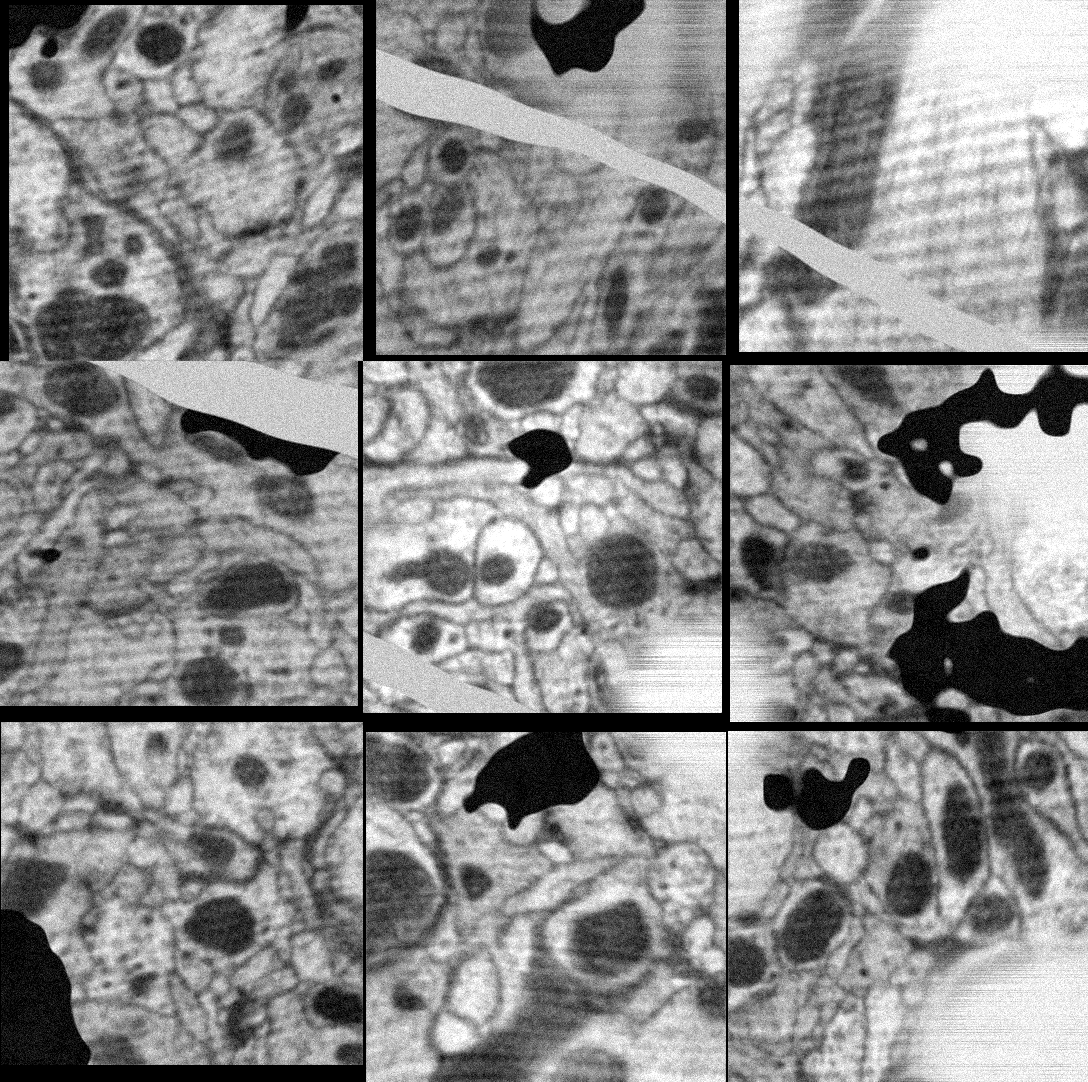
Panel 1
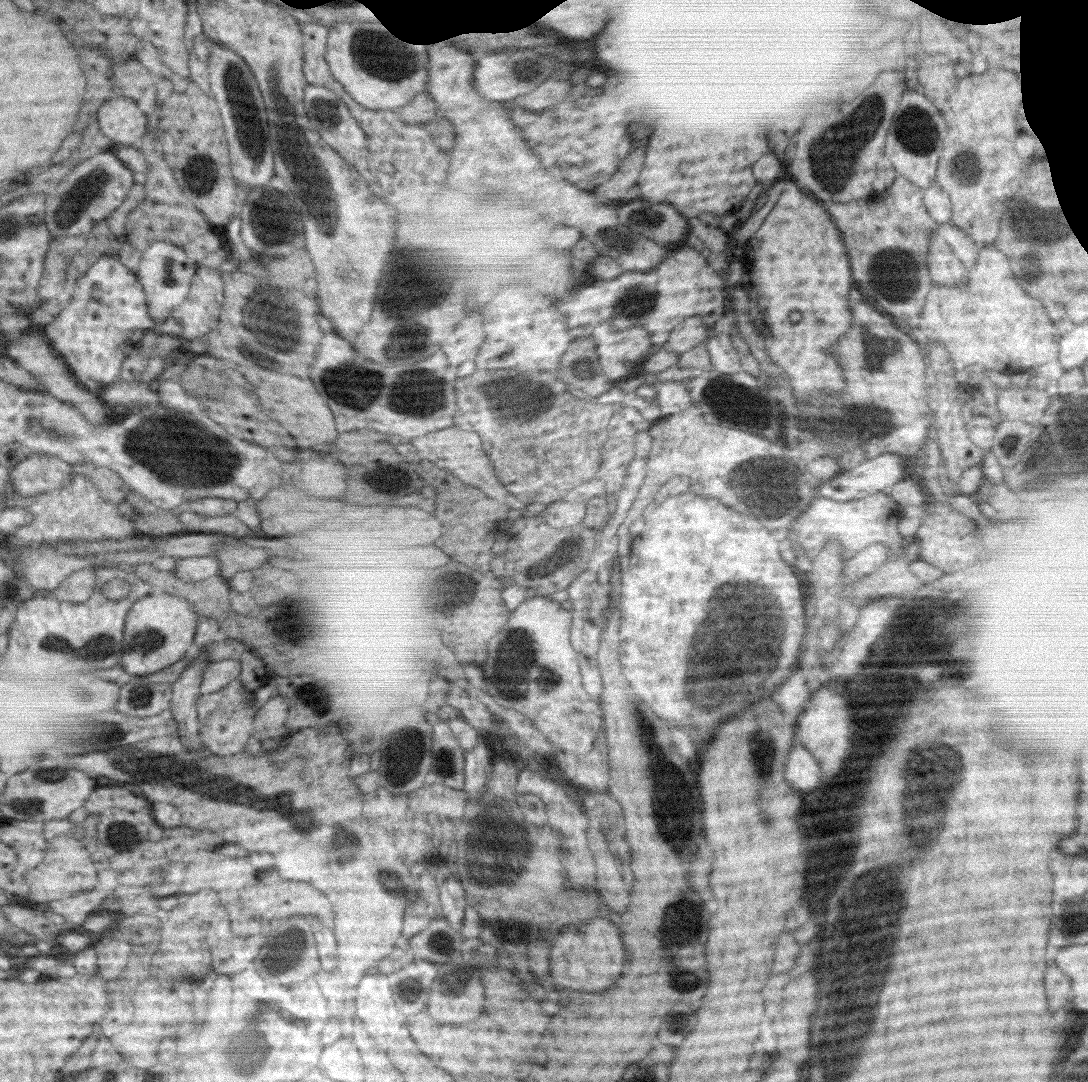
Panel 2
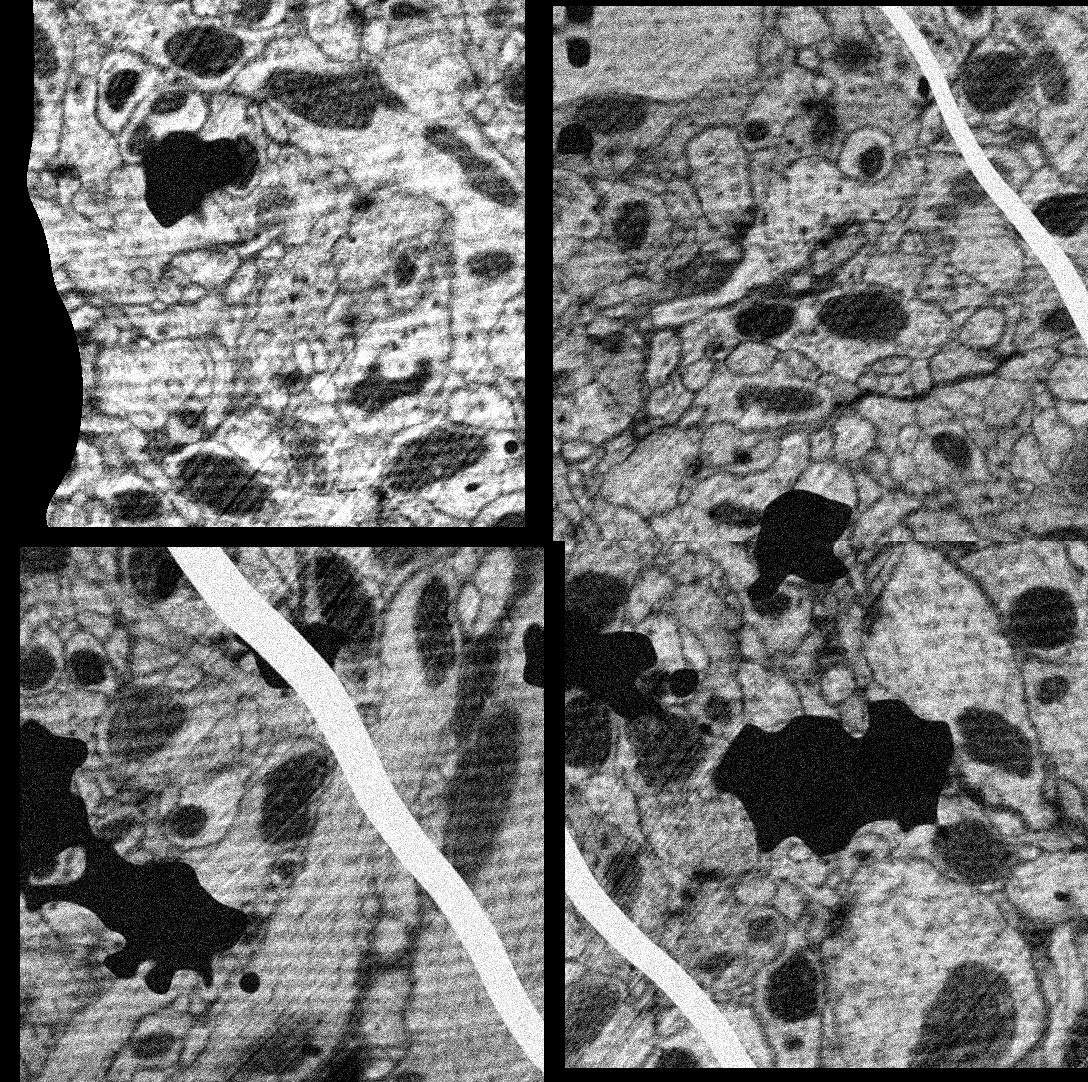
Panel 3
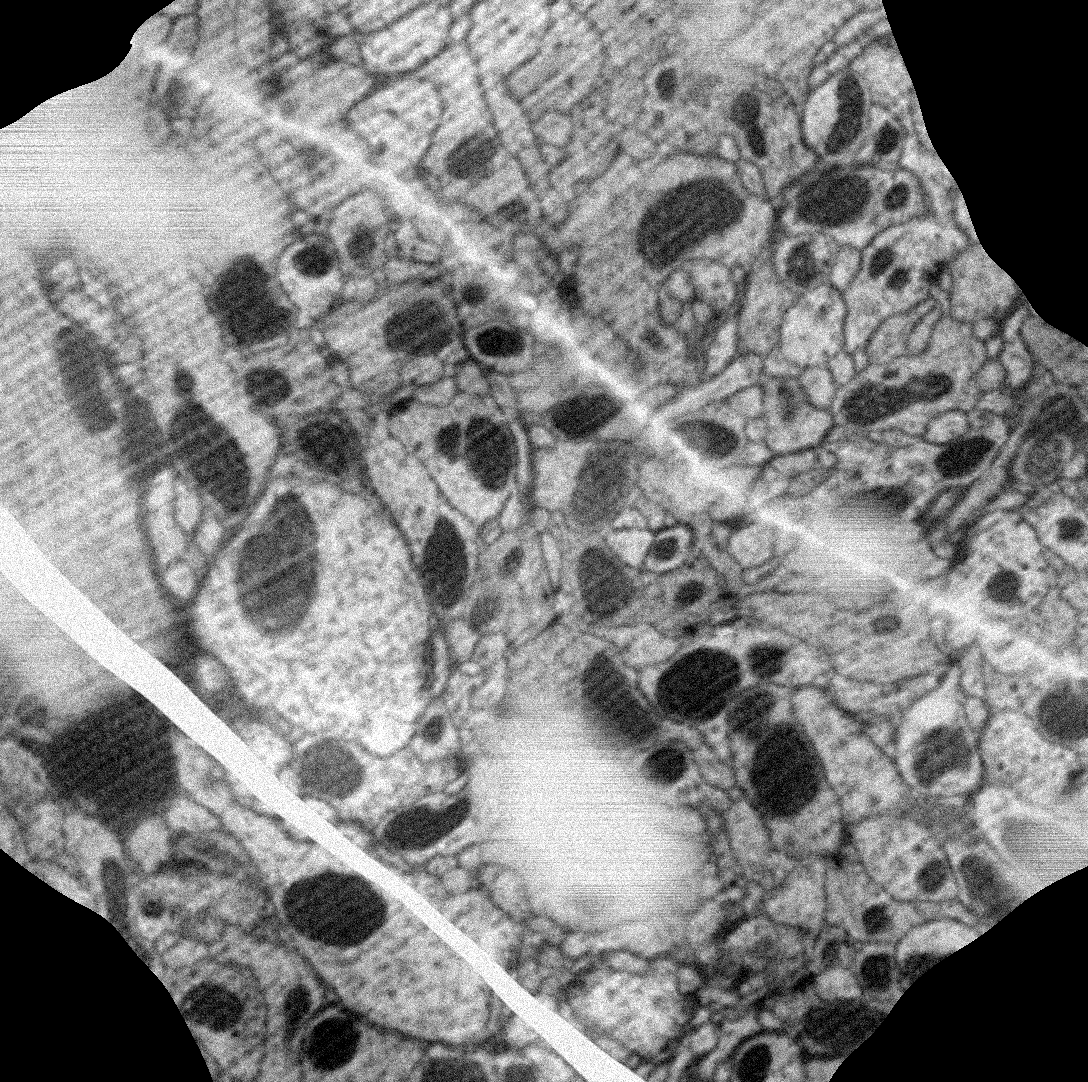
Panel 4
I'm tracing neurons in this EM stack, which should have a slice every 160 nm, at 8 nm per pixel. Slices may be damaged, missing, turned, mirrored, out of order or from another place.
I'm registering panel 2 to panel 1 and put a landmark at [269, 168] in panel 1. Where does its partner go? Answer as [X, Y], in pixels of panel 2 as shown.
[1015, 314]

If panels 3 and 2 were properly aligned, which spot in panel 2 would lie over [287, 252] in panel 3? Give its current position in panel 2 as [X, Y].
[174, 908]

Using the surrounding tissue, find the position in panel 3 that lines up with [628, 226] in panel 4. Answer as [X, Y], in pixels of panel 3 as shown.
[385, 109]

